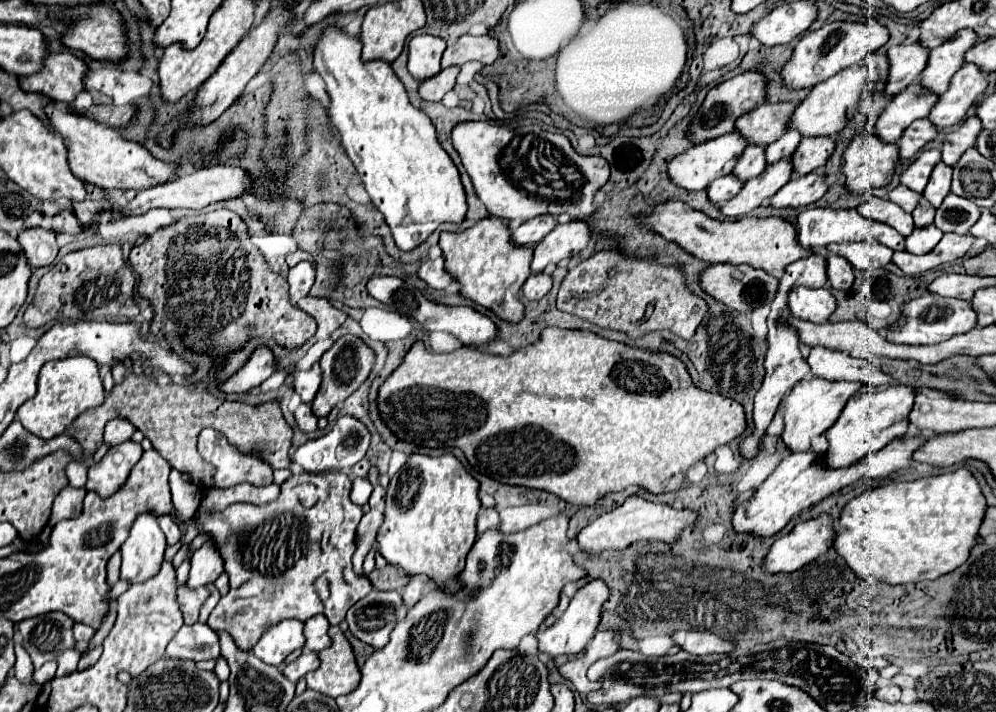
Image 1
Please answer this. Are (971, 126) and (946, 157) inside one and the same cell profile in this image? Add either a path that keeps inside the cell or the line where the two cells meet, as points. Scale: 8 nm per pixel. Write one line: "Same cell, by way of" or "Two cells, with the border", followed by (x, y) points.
Same cell, by way of (949, 156)

